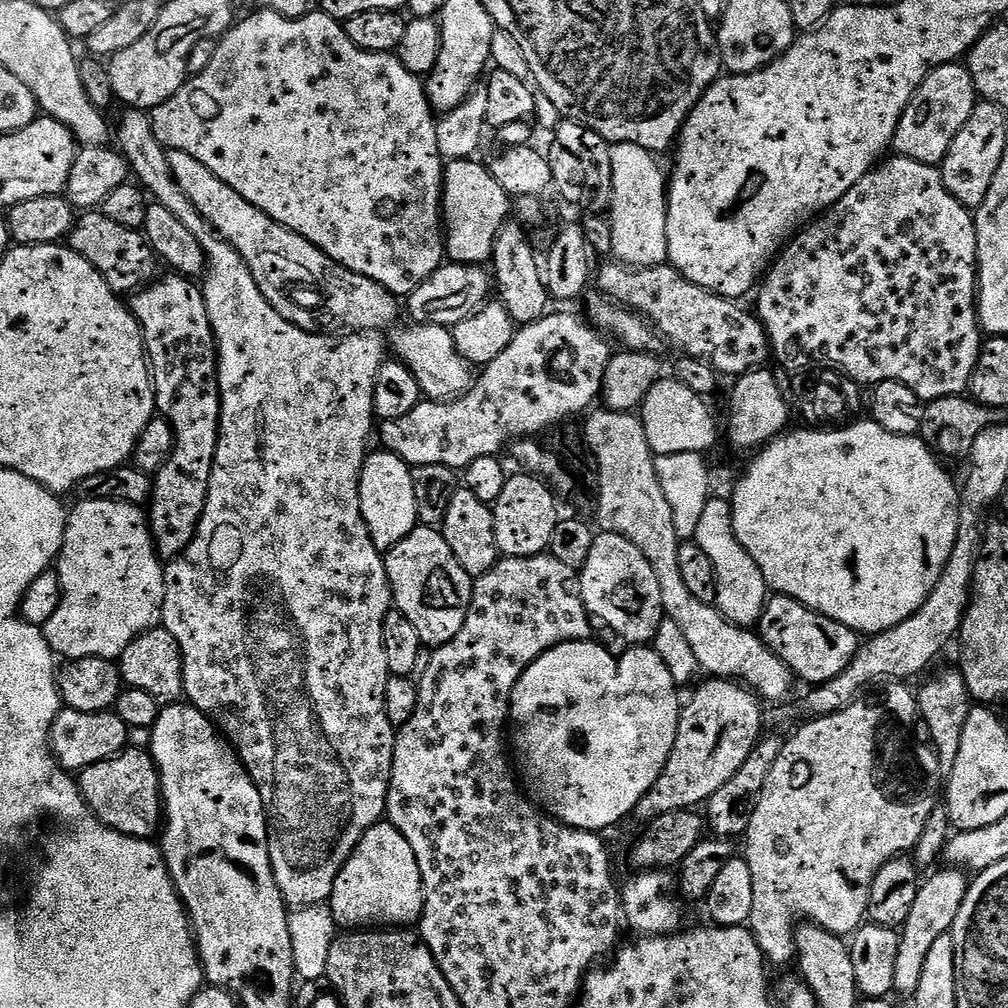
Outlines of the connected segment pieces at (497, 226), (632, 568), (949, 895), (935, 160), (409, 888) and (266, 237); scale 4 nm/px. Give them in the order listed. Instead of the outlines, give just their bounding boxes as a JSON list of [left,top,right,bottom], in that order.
[[442,159,513,265],[578,531,666,646],[894,866,970,998],[891,62,977,165],[330,822,424,930],[172,152,402,334]]

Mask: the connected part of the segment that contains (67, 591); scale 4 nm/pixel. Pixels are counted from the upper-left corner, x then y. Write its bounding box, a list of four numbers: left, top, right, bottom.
[42,500,165,662]

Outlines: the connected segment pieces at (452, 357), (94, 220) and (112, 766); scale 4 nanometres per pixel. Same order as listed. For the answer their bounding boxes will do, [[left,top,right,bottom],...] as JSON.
[[390,323,474,401],[66,210,157,294],[78,746,164,840]]

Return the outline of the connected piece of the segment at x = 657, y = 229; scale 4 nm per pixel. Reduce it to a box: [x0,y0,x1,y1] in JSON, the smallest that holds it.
[610,144,668,269]

